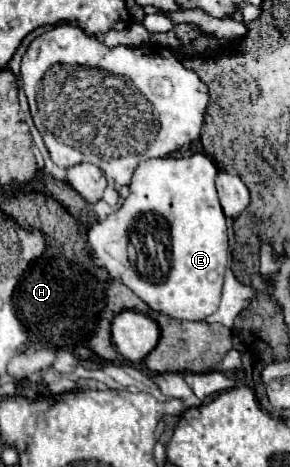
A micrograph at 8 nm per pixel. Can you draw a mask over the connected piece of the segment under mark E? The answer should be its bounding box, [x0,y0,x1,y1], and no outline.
[87,154,227,320]

